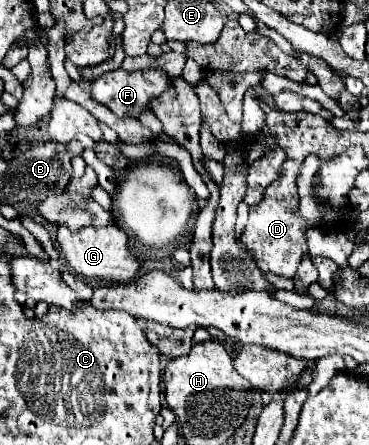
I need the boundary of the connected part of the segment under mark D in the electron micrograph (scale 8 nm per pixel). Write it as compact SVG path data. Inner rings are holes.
M295 161L283 163L281 177L265 189L263 201L249 207L249 223L241 233L243 245L253 253L255 263L261 267L261 271L287 277L287 279L295 277L301 255L307 253L307 243L305 243L307 225L299 215L299 197L295 187L299 169L301 165L295 165Z

